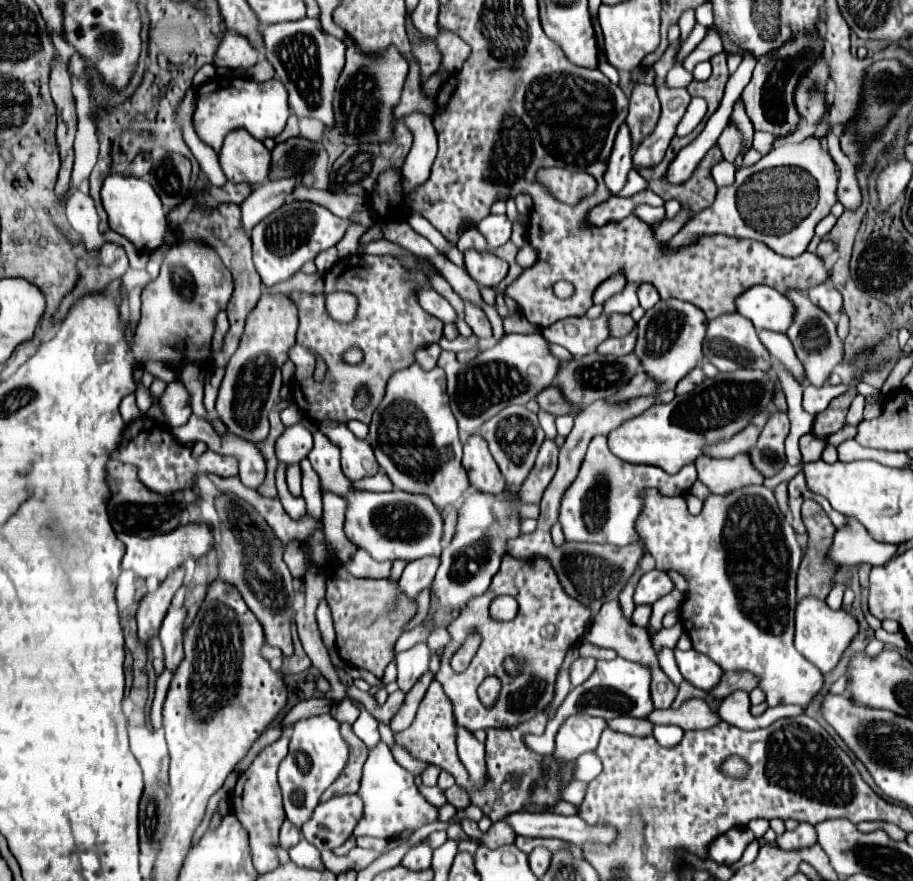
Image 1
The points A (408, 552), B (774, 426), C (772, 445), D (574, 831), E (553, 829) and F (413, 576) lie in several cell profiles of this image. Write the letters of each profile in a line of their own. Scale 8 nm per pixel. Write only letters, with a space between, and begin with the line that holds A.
A
B C
D E
F

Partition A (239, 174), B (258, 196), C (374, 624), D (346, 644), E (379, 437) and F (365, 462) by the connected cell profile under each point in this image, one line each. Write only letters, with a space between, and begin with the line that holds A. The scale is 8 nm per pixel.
A
B
C D
E
F

